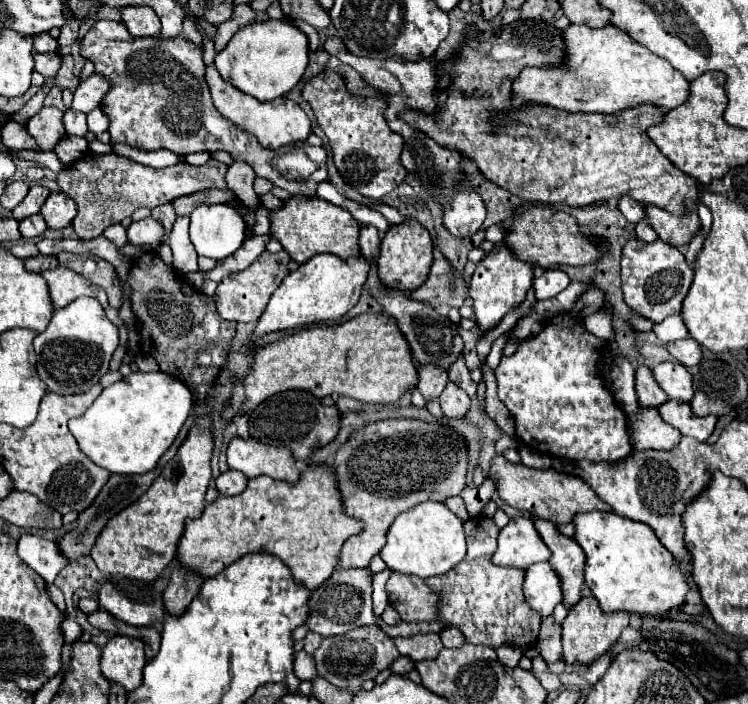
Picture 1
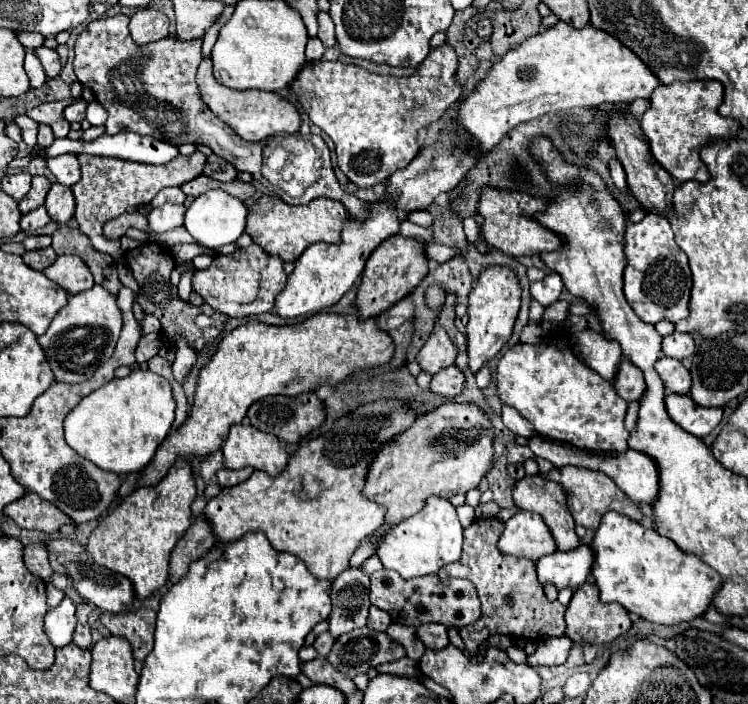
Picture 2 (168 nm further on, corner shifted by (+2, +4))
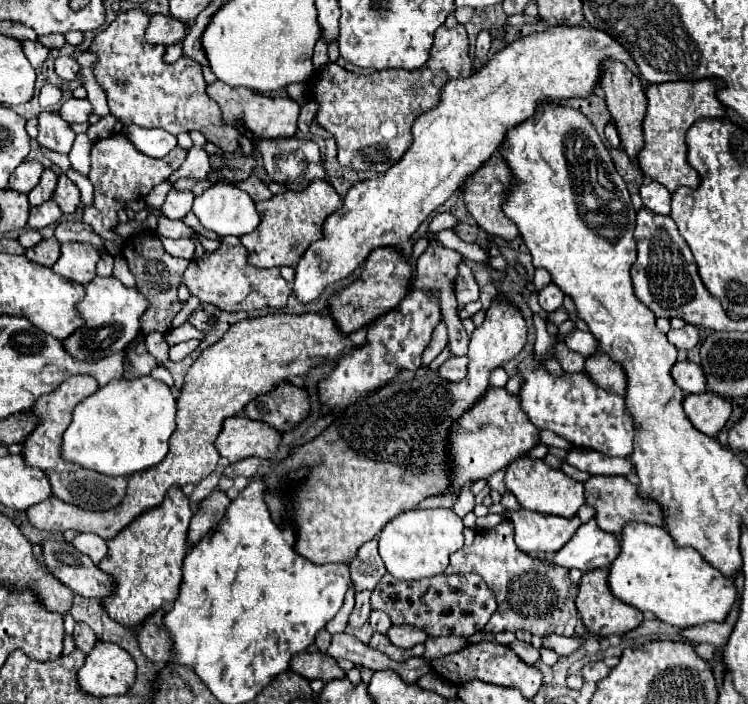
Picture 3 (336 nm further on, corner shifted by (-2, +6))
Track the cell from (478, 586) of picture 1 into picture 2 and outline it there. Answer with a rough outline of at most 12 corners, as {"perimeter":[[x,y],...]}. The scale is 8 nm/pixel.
{"perimeter":[[504,522],[464,528],[462,558],[438,572],[486,592],[460,636],[564,634],[564,606],[538,586],[534,562],[498,554]]}

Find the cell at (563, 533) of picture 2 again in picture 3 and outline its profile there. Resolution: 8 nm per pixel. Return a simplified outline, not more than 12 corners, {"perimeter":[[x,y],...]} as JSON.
{"perimeter":[[542,458],[514,460],[506,488],[522,508],[572,518],[584,484]]}

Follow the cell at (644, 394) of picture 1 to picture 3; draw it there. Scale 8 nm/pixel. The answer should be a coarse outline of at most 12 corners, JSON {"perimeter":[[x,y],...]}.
{"perimeter":[[604,352],[584,362],[598,388],[624,396],[626,376]]}

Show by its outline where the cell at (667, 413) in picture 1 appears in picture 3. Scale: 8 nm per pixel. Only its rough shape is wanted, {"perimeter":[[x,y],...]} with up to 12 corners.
{"perimeter":[[714,392],[688,394],[684,410],[696,430],[716,436],[732,404]]}

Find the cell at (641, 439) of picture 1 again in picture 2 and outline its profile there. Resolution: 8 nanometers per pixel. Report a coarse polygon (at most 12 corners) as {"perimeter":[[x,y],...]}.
{"perimeter":[[630,402],[624,426],[632,432],[638,424],[638,402]]}

